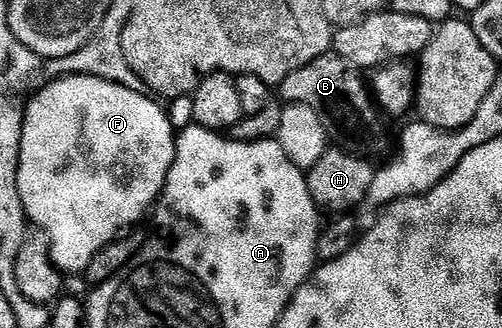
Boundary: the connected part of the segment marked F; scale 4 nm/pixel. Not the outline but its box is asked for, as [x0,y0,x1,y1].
[18,75,176,273]

